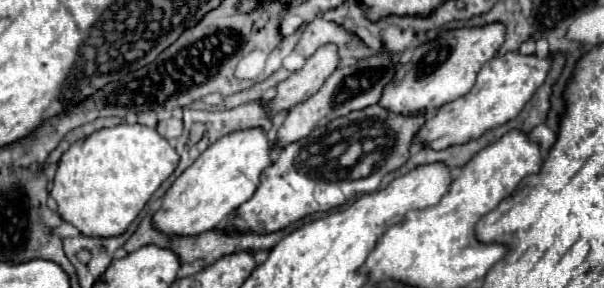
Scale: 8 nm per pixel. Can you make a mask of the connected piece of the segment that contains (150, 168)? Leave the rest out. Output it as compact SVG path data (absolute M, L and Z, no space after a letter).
M115 125L95 131L83 141L73 143L61 157L57 173L53 177L51 197L57 201L57 213L63 221L71 223L85 237L117 237L129 229L129 225L143 211L151 195L163 181L177 169L179 155L155 129L145 125Z

